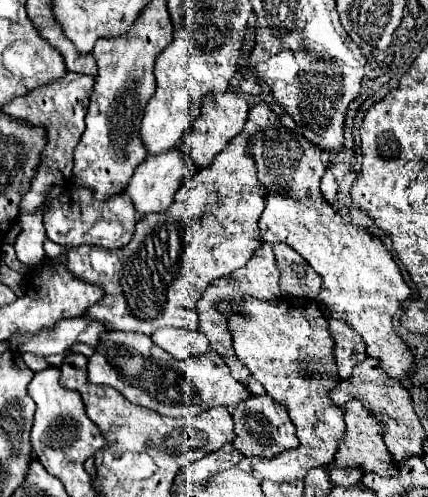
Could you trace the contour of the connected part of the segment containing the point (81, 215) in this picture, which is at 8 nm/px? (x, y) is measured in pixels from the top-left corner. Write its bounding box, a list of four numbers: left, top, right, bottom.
[43,186,135,250]

